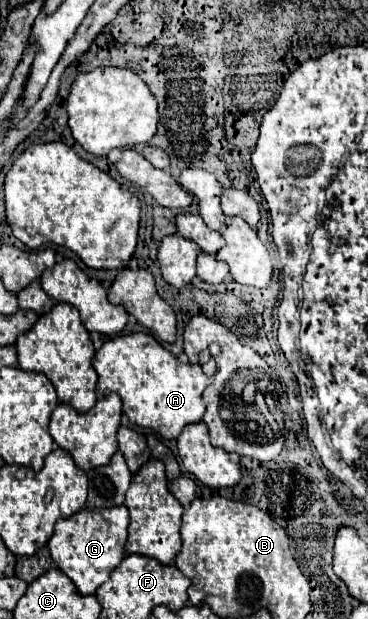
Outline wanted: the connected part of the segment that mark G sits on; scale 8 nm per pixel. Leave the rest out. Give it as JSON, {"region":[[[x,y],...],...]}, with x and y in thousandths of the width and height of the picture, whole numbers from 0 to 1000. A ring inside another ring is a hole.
{"region":[[[342,817],[261,821],[261,824],[228,821],[196,830],[190,837],[152,843],[130,885],[152,914],[207,943],[217,960],[255,960],[266,947],[299,934],[310,914],[337,901],[348,847],[353,834]]]}

